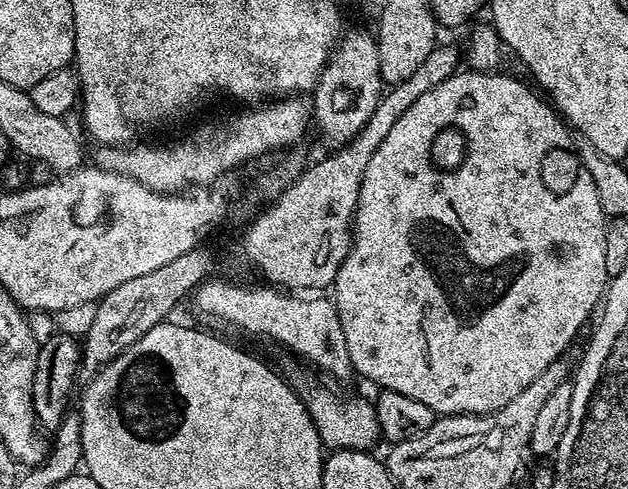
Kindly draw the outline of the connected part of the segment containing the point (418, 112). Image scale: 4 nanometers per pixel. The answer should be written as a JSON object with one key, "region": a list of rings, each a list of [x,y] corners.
{"region":[[[459,69],[455,74],[441,81],[440,84],[433,85],[427,93],[422,93],[421,97],[409,106],[393,125],[393,129],[386,134],[369,159],[365,168],[363,180],[360,183],[359,196],[355,207],[353,218],[353,230],[351,232],[351,248],[345,257],[339,272],[336,274],[333,284],[333,302],[335,311],[339,314],[341,329],[345,333],[345,345],[349,345],[349,361],[351,362],[354,374],[364,375],[371,383],[376,383],[376,388],[392,391],[393,393],[405,393],[405,397],[413,397],[413,401],[421,401],[421,405],[429,405],[429,409],[435,411],[436,416],[444,415],[490,415],[493,411],[500,411],[517,393],[529,389],[553,361],[564,358],[568,354],[567,346],[575,339],[575,334],[583,327],[583,322],[591,315],[591,310],[600,306],[605,292],[609,286],[609,280],[605,273],[605,229],[607,228],[608,216],[604,215],[601,209],[601,201],[597,197],[597,185],[593,177],[589,177],[589,169],[581,161],[581,157],[575,151],[575,139],[569,130],[568,124],[564,122],[554,106],[534,86],[526,87],[519,79],[514,79],[511,75],[503,75],[499,71],[472,71],[470,69]]]}

